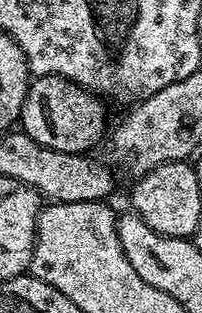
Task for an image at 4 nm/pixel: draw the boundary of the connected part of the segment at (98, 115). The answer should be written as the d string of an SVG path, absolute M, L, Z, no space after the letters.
M53 74L43 78L35 77L22 105L20 126L36 144L52 148L56 152L86 154L107 133L106 106L99 95L77 86Z

